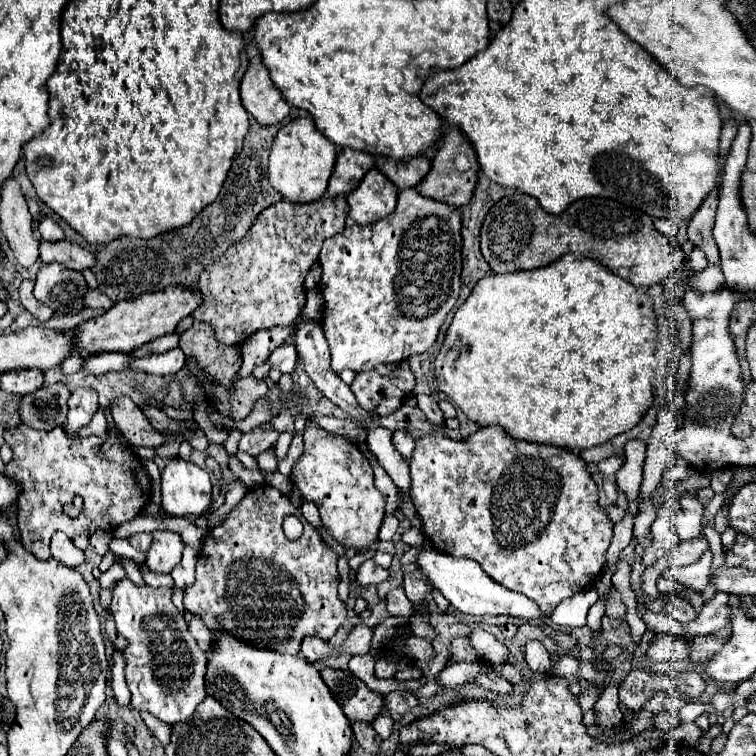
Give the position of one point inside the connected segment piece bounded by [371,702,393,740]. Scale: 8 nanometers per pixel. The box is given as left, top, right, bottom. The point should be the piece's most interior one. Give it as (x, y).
(382, 724)

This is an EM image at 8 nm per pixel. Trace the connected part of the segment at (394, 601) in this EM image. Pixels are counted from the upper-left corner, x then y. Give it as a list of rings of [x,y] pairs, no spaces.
[[[389,592],[385,600],[391,616],[403,616],[403,618],[411,616],[411,602],[405,596],[405,592]]]

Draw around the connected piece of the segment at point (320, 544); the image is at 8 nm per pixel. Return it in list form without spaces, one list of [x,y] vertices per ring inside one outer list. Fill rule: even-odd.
[[[269,484],[253,486],[245,494],[241,504],[223,520],[223,524],[209,532],[201,554],[203,558],[197,560],[197,580],[191,588],[185,590],[183,604],[187,612],[199,614],[207,628],[219,626],[259,648],[297,654],[305,636],[329,640],[347,616],[345,602],[339,600],[337,594],[337,554],[329,548],[327,542],[323,542],[317,528],[305,520],[301,508],[295,508],[289,496]],[[287,514],[295,514],[303,522],[303,536],[299,540],[287,540],[281,530],[283,518]]]

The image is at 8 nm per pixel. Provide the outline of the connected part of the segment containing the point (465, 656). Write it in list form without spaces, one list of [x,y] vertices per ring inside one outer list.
[[[459,636],[451,642],[451,660],[459,662],[459,660],[477,660],[475,650],[469,646],[469,640],[465,636]]]

